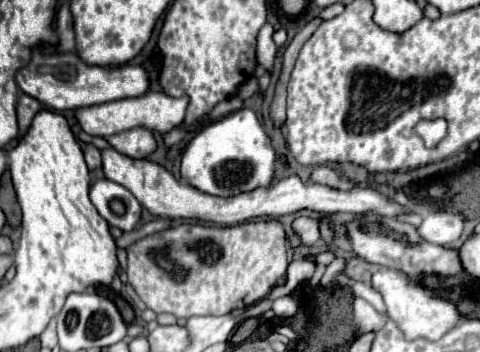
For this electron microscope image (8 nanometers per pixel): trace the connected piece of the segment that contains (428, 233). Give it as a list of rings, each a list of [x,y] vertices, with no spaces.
[[[434,211],[422,219],[418,233],[424,241],[446,247],[462,237],[462,227],[464,219],[460,215],[448,211]]]

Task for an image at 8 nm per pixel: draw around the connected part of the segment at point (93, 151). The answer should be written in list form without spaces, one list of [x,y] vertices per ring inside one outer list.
[[[86,145],[83,152],[88,169],[90,169],[90,171],[94,171],[94,169],[100,169],[100,151],[98,151],[94,145]]]

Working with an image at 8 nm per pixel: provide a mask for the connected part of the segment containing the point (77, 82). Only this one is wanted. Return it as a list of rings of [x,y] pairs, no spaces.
[[[34,49],[30,63],[16,73],[16,85],[22,93],[40,101],[46,109],[62,113],[78,107],[90,107],[116,99],[146,95],[150,89],[150,77],[146,69],[140,65],[120,65],[112,69],[96,67],[96,65],[86,65],[76,53],[44,55]]]

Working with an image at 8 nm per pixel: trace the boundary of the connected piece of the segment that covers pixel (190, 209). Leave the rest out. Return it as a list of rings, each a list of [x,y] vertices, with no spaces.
[[[102,149],[102,171],[104,171],[106,179],[126,187],[138,199],[138,203],[156,217],[200,219],[200,221],[220,223],[226,227],[244,223],[254,217],[276,219],[280,215],[288,215],[288,213],[296,213],[296,211],[304,211],[304,209],[314,211],[314,213],[328,213],[328,215],[332,215],[332,213],[354,213],[354,215],[376,213],[376,215],[384,215],[384,217],[400,217],[410,211],[408,207],[396,203],[394,199],[390,199],[388,195],[384,195],[372,187],[356,185],[350,191],[342,191],[342,189],[332,189],[332,187],[318,185],[318,183],[304,183],[298,175],[290,175],[268,187],[260,187],[256,191],[240,193],[234,197],[216,197],[216,195],[202,193],[202,191],[194,189],[192,185],[182,185],[180,181],[174,179],[174,175],[170,171],[166,171],[164,167],[160,167],[148,159],[128,159],[126,155],[120,155],[112,149]]]

